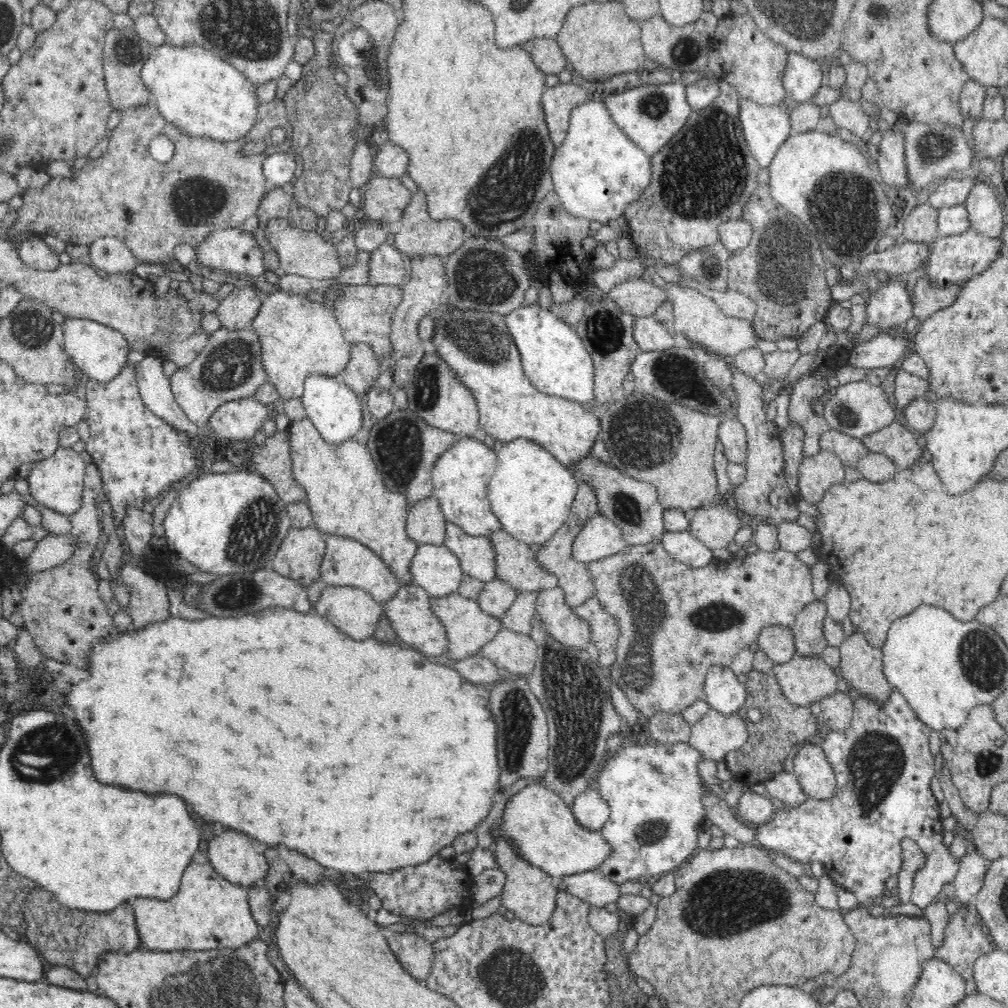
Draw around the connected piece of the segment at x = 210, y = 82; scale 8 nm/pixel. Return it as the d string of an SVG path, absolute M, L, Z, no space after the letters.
M165 43L150 49L149 58L140 71L144 85L150 89L151 102L160 111L161 116L180 131L214 140L238 140L248 135L255 126L259 100L256 98L256 86L250 83L244 74L226 60L214 56L202 46L176 47Z

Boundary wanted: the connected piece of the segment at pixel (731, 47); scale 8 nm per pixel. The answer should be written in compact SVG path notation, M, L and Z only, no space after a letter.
M746 14L720 19L714 38L718 41L717 52L723 57L724 70L730 70L728 74L732 74L738 68L740 72L727 80L740 98L752 99L762 105L778 105L781 100L787 99L784 72L789 51L770 39L757 26L754 18Z

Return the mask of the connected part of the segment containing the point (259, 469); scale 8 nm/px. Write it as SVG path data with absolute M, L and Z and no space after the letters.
M290 433L268 437L263 445L250 443L243 468L262 476L286 504L306 501L306 490L293 478Z

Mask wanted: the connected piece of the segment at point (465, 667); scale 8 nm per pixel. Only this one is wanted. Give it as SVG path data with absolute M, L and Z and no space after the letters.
M482 654L455 660L451 665L460 673L460 676L464 677L464 680L472 684L490 686L501 679L496 665Z

